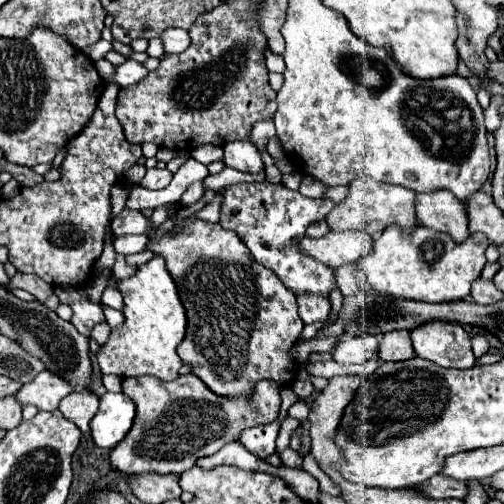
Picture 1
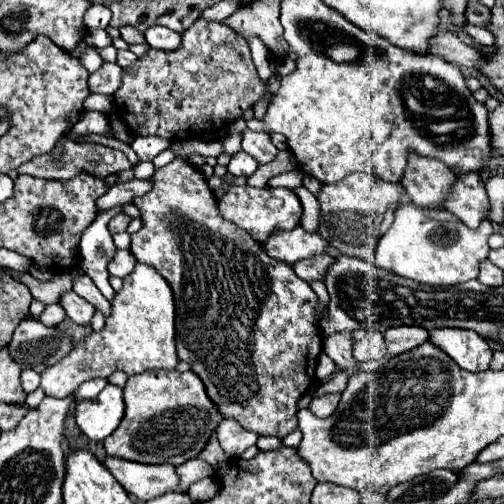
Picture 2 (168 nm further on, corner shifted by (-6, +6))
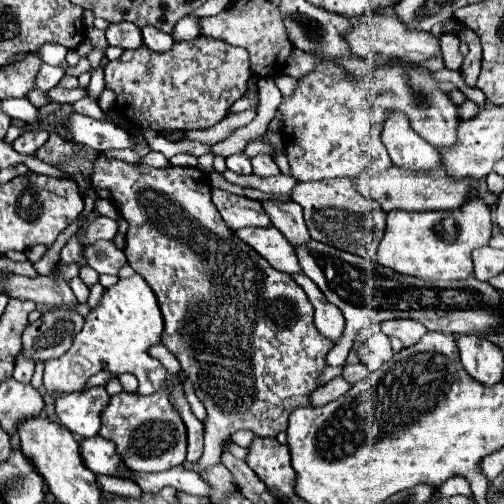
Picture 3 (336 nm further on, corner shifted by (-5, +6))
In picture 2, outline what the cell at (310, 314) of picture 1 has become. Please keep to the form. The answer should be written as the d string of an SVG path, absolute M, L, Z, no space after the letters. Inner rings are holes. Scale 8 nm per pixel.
M328 254L304 258L304 260L300 260L300 262L294 264L294 272L296 272L302 280L306 280L306 282L310 282L310 280L324 280L324 272L326 272L326 268L332 264L332 260L334 260L334 258L328 256Z

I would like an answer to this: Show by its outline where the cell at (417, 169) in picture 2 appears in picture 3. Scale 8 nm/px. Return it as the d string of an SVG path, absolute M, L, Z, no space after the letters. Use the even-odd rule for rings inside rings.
M389 116L383 128L383 144L393 160L393 166L413 172L429 172L441 168L439 152L427 144L409 126L407 116Z

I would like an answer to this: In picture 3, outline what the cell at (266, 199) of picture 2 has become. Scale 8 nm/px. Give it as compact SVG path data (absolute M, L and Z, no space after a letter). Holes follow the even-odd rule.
M213 190L211 196L219 214L223 216L223 220L233 232L245 226L253 226L253 228L273 226L271 218L267 216L259 200L251 200L247 196L237 196L237 194L223 192L223 190Z

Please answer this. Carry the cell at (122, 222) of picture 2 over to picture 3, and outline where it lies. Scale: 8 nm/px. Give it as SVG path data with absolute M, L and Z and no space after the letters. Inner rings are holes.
M99 216L95 222L91 222L91 224L85 228L85 232L83 232L83 244L89 244L89 242L101 240L101 238L113 240L113 236L117 234L117 228L119 228L117 220Z

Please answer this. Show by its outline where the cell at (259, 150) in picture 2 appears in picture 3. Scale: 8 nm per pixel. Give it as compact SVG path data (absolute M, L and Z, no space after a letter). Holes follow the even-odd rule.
M269 154L253 156L251 164L253 164L253 174L257 174L257 176L275 176L281 172Z

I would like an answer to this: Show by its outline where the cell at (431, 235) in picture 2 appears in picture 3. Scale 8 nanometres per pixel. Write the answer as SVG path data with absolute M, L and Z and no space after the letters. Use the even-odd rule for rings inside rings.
M479 198L467 200L453 212L405 212L391 210L379 244L379 264L421 280L465 280L473 276L471 252L489 244L491 212Z

